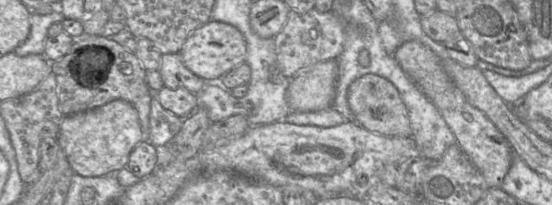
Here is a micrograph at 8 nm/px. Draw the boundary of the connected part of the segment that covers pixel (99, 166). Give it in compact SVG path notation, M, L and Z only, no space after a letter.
M121 99L63 117L58 135L58 144L71 169L82 177L115 175L127 166L130 153L143 140L147 139L143 135L135 107Z

